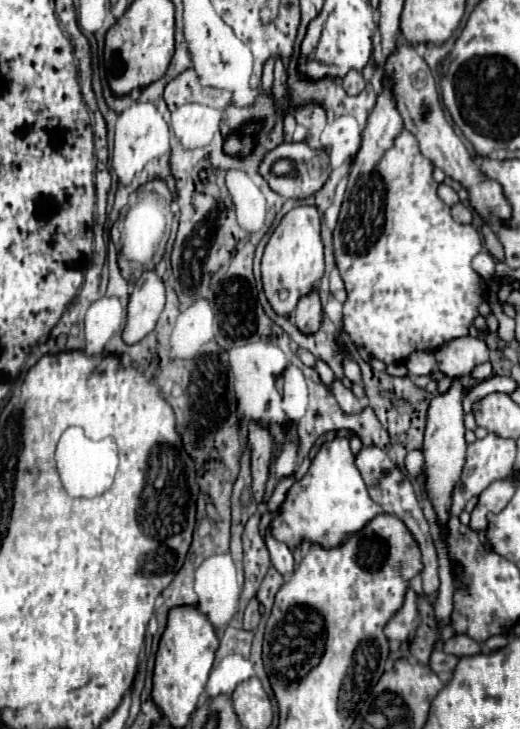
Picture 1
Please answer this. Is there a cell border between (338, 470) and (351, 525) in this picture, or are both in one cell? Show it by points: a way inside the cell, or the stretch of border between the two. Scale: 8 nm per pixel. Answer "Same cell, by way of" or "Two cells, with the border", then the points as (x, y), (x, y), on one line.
Same cell, by way of (348, 498)

